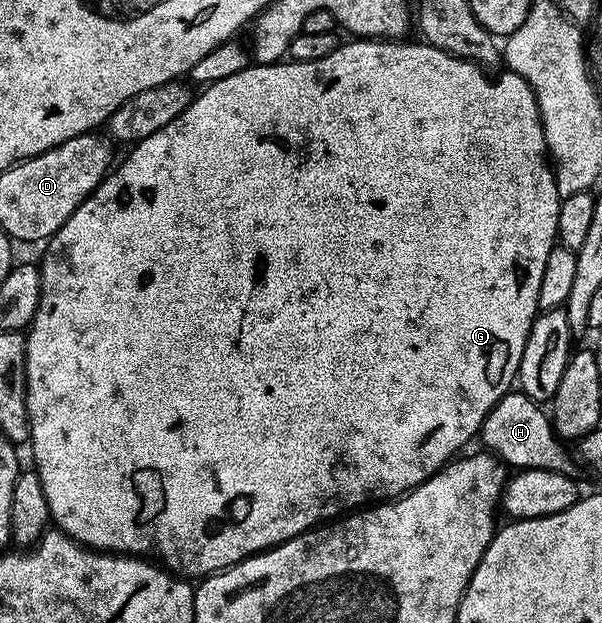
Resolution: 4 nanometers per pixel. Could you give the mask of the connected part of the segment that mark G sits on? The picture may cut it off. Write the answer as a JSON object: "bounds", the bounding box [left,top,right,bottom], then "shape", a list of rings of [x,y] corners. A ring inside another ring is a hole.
{"bounds":[26,40,560,580],"shape":[[[424,40],[346,41],[324,56],[324,60],[283,60],[267,66],[250,64],[235,75],[211,82],[201,91],[203,94],[195,96],[192,104],[188,104],[188,108],[172,120],[172,124],[164,124],[164,128],[152,132],[152,136],[133,143],[129,147],[130,155],[111,169],[101,184],[83,200],[80,208],[76,208],[76,212],[72,212],[68,221],[45,243],[46,251],[40,261],[40,304],[26,334],[26,418],[30,422],[28,447],[34,453],[33,469],[38,471],[40,484],[44,484],[51,523],[79,546],[127,556],[149,556],[165,569],[181,572],[190,580],[216,574],[253,554],[284,544],[305,530],[329,523],[343,512],[400,498],[409,490],[415,490],[451,461],[461,451],[458,450],[461,446],[469,444],[470,437],[481,431],[482,421],[491,408],[505,394],[511,393],[518,376],[520,356],[524,356],[528,332],[539,313],[538,297],[540,280],[544,280],[544,264],[548,264],[548,256],[554,250],[558,237],[560,199],[554,168],[546,153],[536,96],[518,74],[501,72],[490,79],[486,75],[489,73],[478,63],[452,56],[447,50],[430,46]]]}

